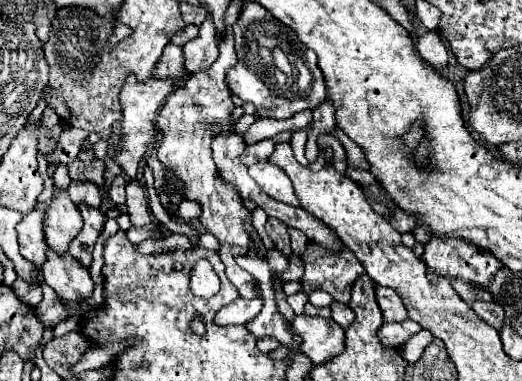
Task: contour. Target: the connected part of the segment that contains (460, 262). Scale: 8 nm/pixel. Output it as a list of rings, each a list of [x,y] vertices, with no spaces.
[[[430,235],[430,241],[424,247],[422,259],[428,265],[428,277],[432,277],[432,279],[436,279],[438,275],[442,275],[442,277],[462,277],[462,279],[472,281],[472,283],[482,285],[482,287],[488,287],[492,275],[498,269],[502,269],[502,261],[498,261],[492,253],[480,249],[478,245],[474,245],[472,241],[466,241],[462,237],[442,239],[442,237]]]

